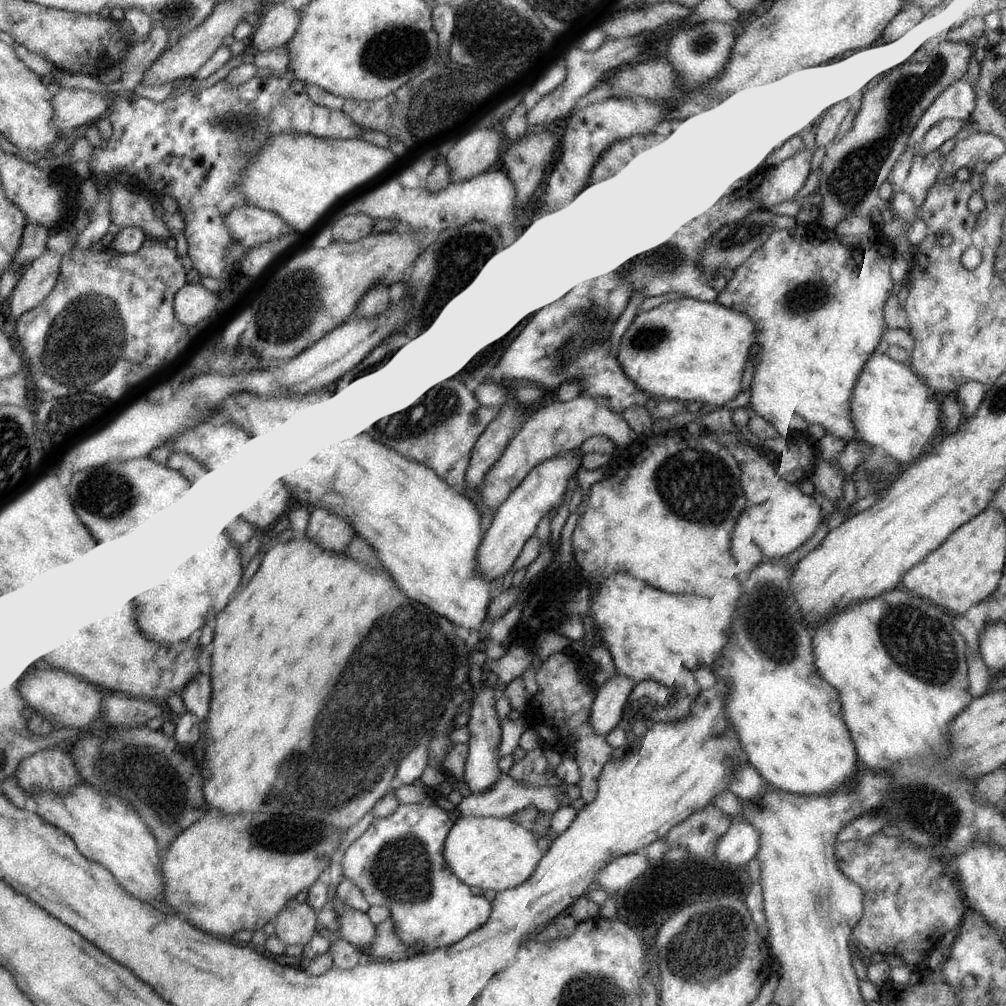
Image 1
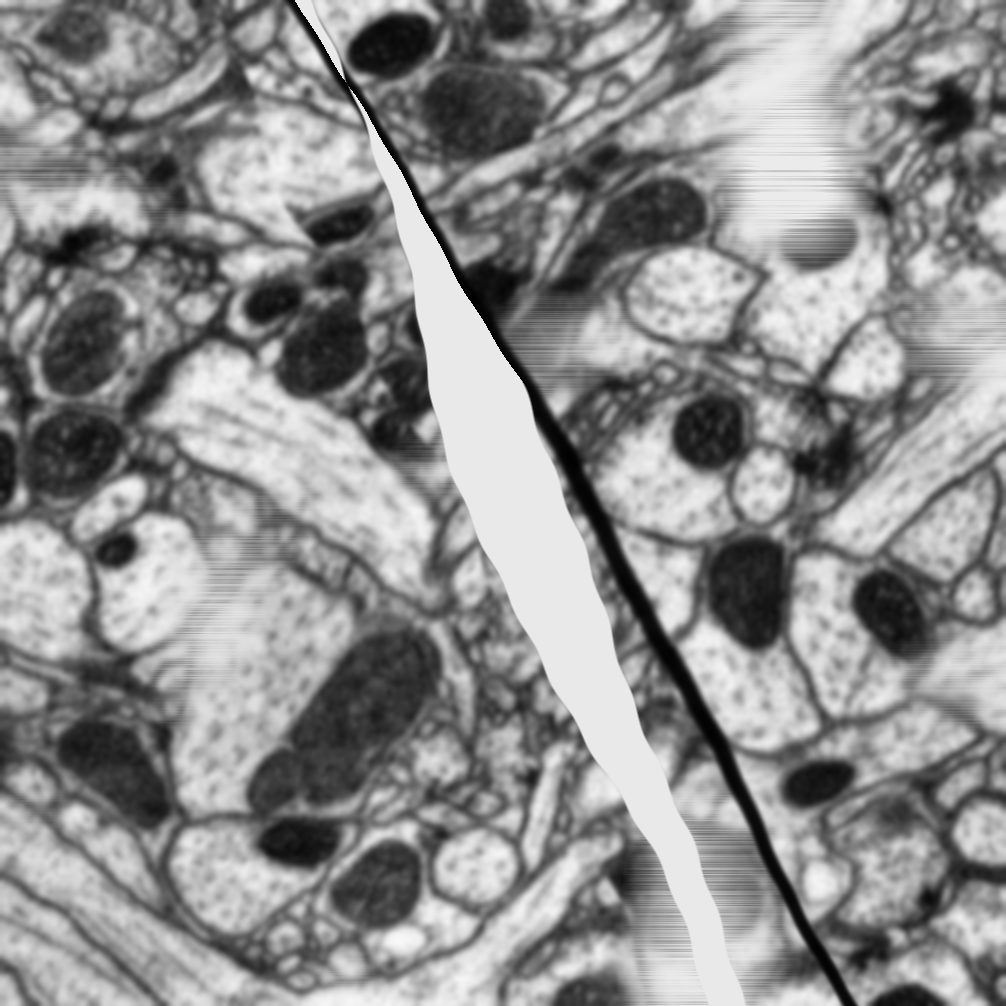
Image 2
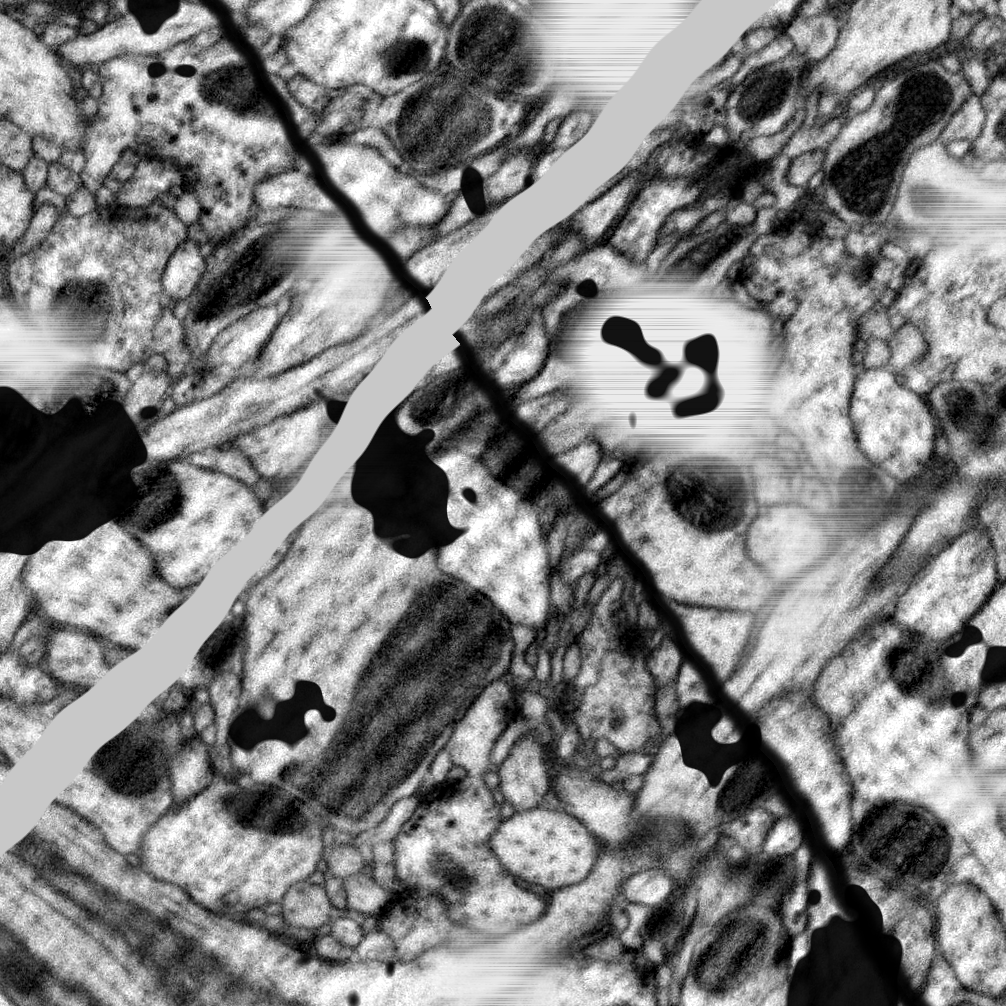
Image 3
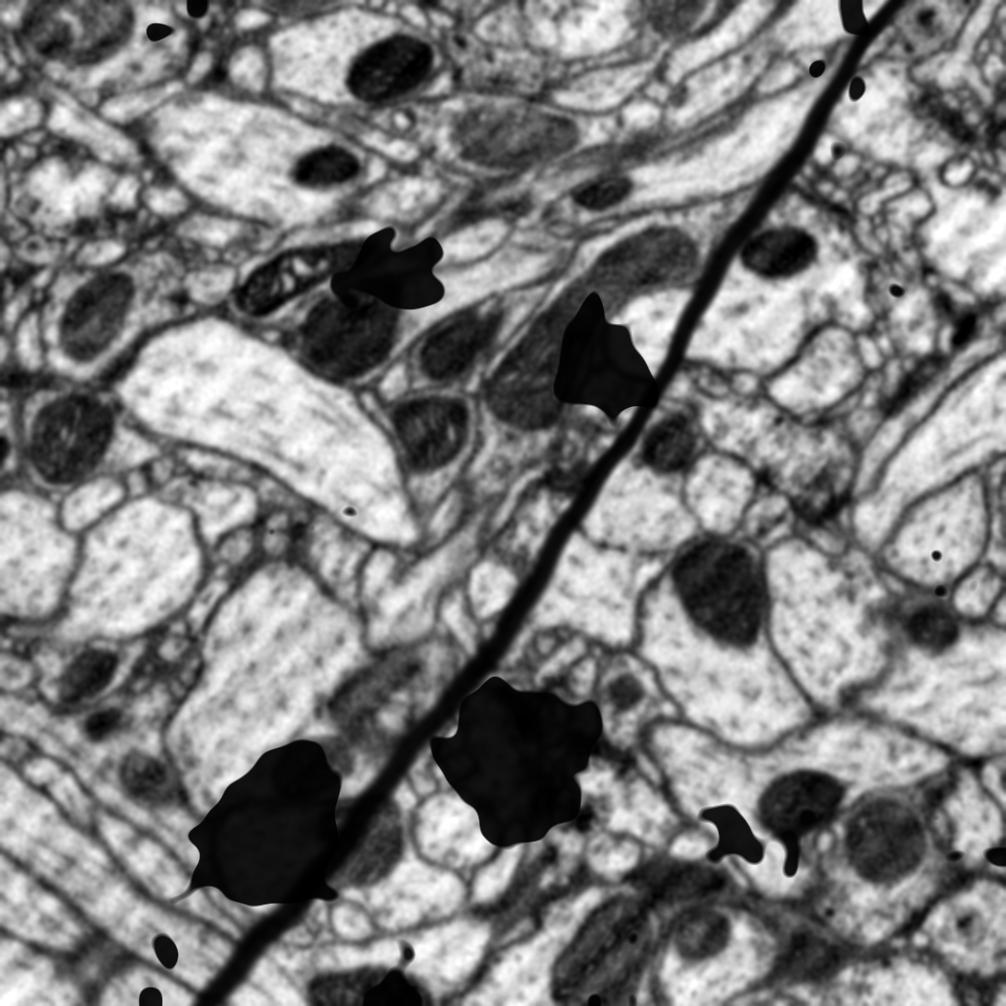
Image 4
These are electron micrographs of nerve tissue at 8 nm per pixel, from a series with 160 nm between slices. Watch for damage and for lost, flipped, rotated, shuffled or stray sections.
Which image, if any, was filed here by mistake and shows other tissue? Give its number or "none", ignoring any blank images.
none

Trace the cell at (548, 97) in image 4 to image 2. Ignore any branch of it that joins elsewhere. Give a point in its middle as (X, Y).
(599, 48)

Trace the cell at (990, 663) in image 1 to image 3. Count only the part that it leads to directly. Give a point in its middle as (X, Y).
(999, 691)

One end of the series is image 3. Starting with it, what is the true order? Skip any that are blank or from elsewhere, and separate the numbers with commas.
3, 1, 2, 4

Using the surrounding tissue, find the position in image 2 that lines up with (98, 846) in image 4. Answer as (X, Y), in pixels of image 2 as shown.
(77, 863)

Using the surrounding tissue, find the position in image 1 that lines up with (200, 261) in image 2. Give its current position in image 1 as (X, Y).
(196, 252)

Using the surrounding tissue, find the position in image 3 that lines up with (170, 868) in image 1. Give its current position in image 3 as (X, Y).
(178, 843)

